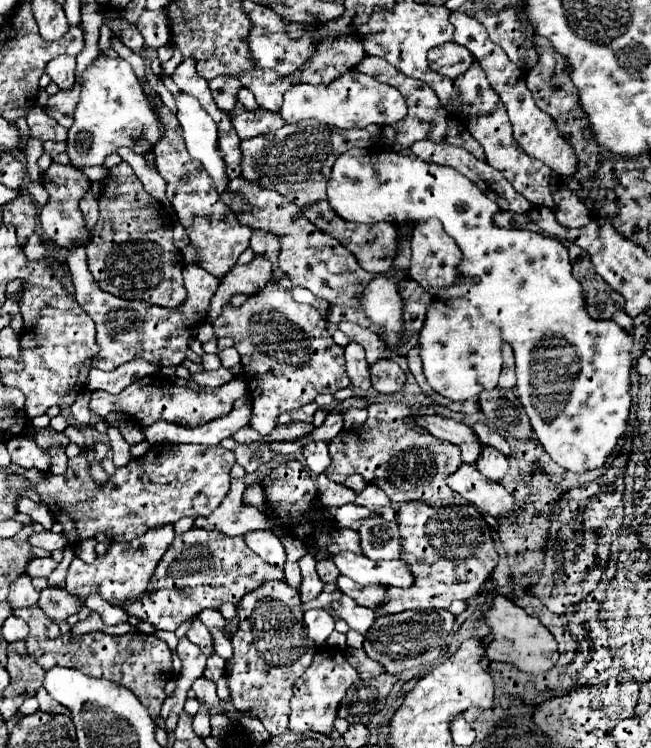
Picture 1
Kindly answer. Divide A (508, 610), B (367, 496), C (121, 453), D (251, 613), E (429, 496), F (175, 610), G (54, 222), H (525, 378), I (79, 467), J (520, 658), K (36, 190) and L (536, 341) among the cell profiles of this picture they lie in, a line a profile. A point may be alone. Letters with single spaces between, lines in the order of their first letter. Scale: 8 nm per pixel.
A J
B
C
D
E
F
G
H L
I
K

